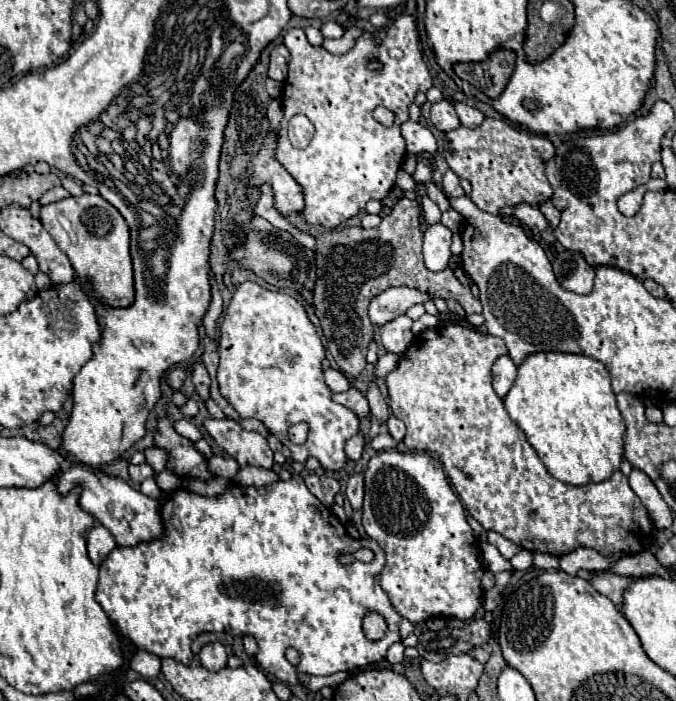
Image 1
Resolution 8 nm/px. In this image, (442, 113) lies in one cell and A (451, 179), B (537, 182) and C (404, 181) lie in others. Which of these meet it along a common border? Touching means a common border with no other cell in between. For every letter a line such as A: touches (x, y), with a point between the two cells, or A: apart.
A: apart
B: touches (452, 129)
C: apart

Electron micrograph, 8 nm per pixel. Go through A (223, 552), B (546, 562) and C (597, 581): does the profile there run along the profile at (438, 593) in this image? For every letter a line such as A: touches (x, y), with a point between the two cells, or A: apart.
A: touches (381, 572)
B: apart
C: apart

